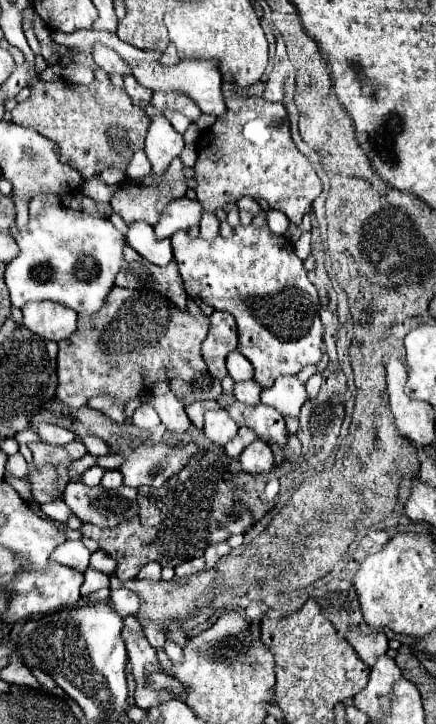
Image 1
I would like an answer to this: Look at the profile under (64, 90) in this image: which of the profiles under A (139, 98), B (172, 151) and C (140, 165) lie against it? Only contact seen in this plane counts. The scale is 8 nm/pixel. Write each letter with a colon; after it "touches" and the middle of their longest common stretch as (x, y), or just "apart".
A: touches (132, 102)
B: touches (145, 135)
C: touches (132, 156)

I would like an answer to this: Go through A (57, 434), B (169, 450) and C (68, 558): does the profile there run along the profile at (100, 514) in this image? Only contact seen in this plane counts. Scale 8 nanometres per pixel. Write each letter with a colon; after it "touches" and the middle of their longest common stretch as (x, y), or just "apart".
A: apart
B: touches (129, 486)
C: apart

